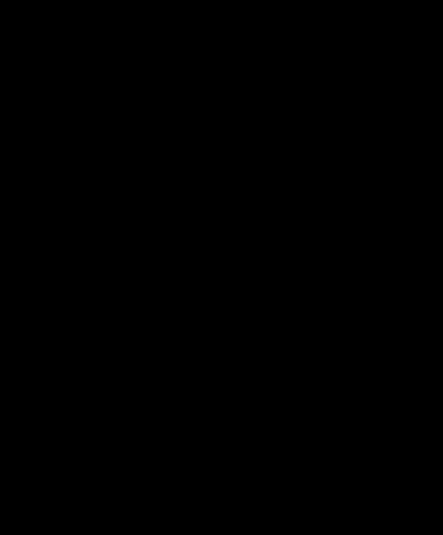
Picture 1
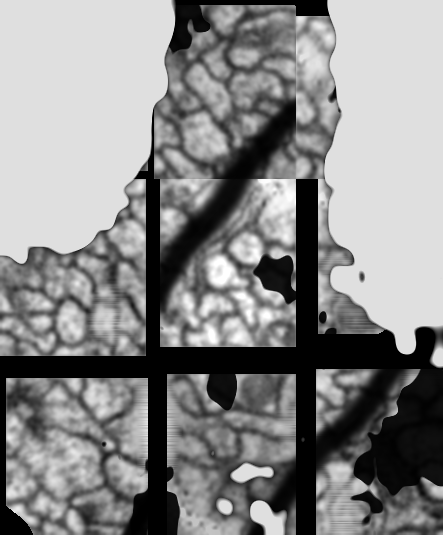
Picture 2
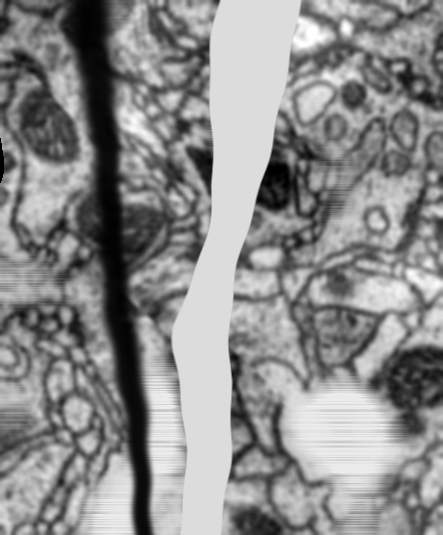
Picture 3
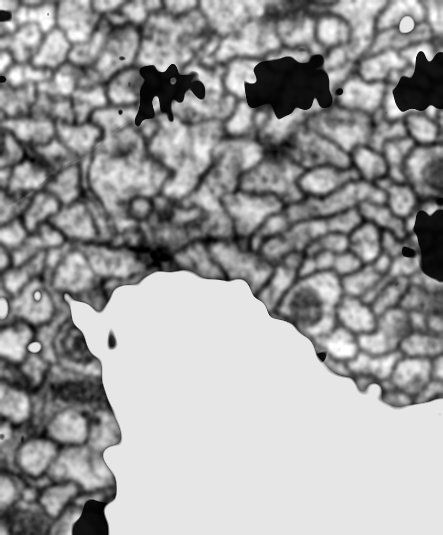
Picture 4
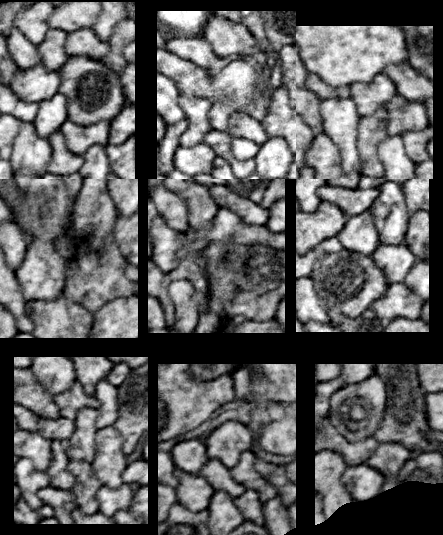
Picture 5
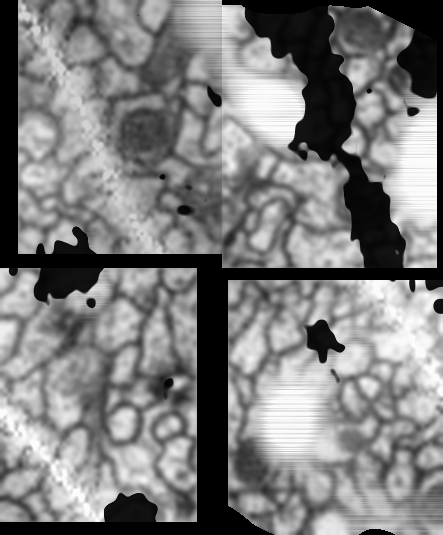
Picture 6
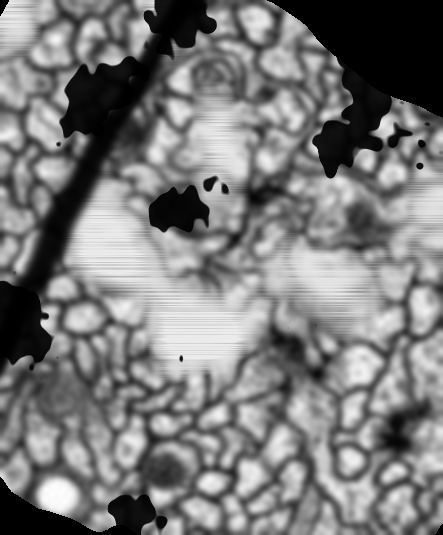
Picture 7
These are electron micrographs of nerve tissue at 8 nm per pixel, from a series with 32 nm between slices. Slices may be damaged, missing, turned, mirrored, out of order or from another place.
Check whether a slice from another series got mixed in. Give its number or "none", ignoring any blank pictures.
3

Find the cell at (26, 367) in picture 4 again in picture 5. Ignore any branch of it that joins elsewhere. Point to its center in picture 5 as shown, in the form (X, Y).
(388, 458)

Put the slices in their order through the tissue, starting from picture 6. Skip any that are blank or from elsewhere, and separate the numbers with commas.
6, 5, 2, 7, 4

